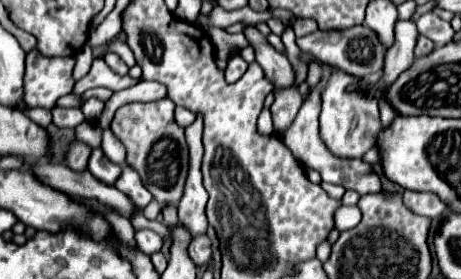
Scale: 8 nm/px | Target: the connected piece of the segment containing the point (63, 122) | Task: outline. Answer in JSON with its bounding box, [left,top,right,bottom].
[52,107,84,129]

